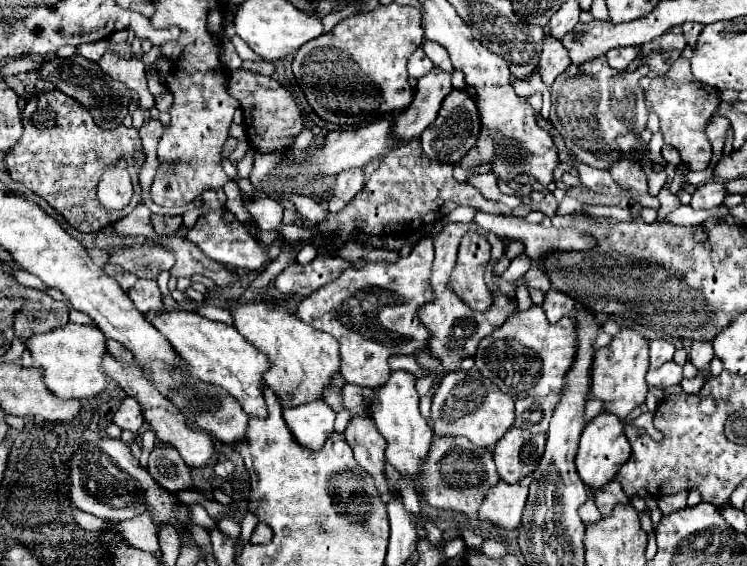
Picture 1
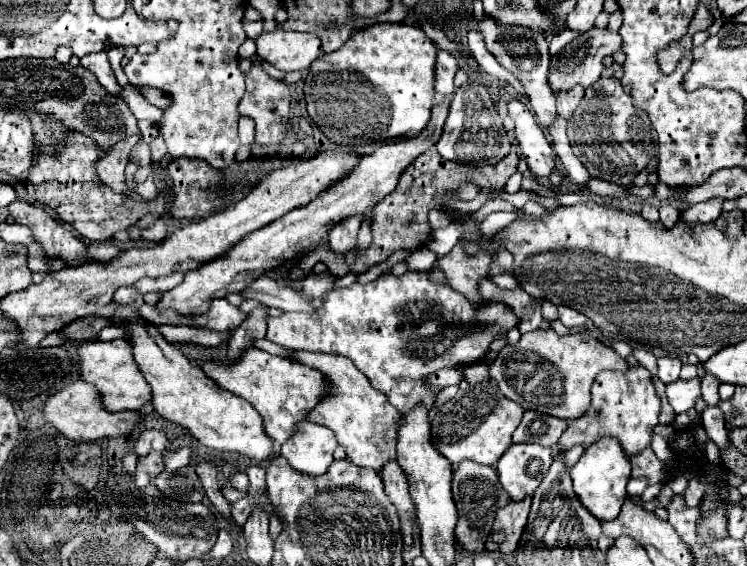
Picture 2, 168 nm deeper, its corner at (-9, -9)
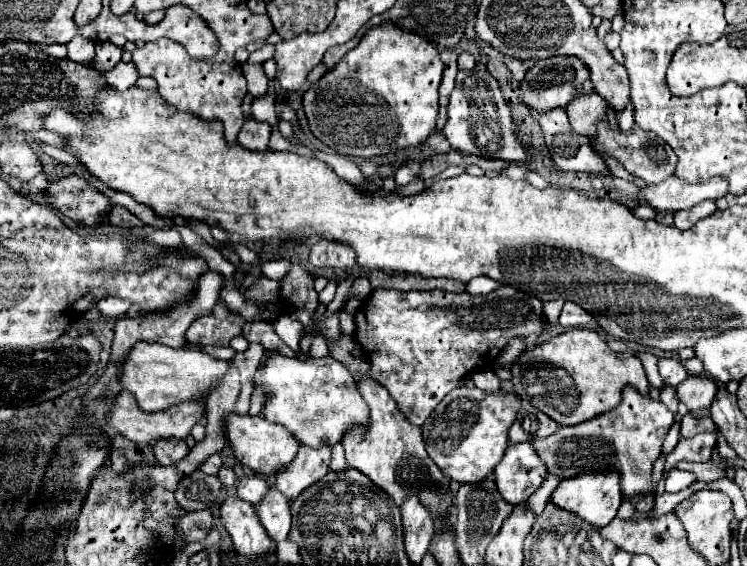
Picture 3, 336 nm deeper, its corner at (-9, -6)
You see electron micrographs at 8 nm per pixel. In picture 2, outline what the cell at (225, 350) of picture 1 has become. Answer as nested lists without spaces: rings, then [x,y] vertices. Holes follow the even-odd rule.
[[[258,348],[246,350],[236,364],[230,364],[230,368],[226,364],[208,362],[202,364],[202,370],[212,380],[216,380],[216,384],[250,402],[264,418],[268,436],[272,436],[272,440],[276,440],[278,444],[290,440],[296,432],[296,426],[308,418],[308,414],[316,408],[316,404],[320,404],[322,398],[334,392],[330,380],[322,372],[290,358],[272,356]]]

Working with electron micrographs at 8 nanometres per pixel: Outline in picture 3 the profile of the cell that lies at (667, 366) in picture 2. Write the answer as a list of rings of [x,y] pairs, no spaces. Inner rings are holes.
[[[674,357],[658,359],[658,371],[660,371],[664,383],[666,385],[672,385],[672,387],[678,385],[678,383],[682,383],[688,377],[688,373],[684,371],[682,363],[678,359],[674,359]]]

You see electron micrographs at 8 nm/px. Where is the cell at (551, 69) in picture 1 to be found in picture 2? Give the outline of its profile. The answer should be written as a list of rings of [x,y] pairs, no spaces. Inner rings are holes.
[[[574,86],[574,88],[568,90],[568,92],[558,92],[558,94],[556,94],[558,114],[560,114],[564,120],[570,120],[570,116],[574,114],[574,110],[576,110],[578,104],[582,102],[582,98],[584,98],[584,88],[582,88],[582,86]]]

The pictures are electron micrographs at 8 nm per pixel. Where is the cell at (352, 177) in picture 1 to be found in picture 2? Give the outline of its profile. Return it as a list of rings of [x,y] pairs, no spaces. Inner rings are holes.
[[[362,214],[348,216],[346,220],[338,222],[328,232],[328,242],[330,242],[330,248],[334,252],[346,256],[356,246],[356,234],[358,234],[358,228],[360,228],[360,220],[362,220]]]

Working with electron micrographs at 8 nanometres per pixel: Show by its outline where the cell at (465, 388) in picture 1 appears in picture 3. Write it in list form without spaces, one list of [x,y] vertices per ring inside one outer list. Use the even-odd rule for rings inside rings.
[[[478,387],[452,389],[438,409],[422,425],[422,437],[430,459],[454,481],[474,483],[488,477],[508,447],[508,429],[520,413],[520,399],[510,391],[482,391]]]

